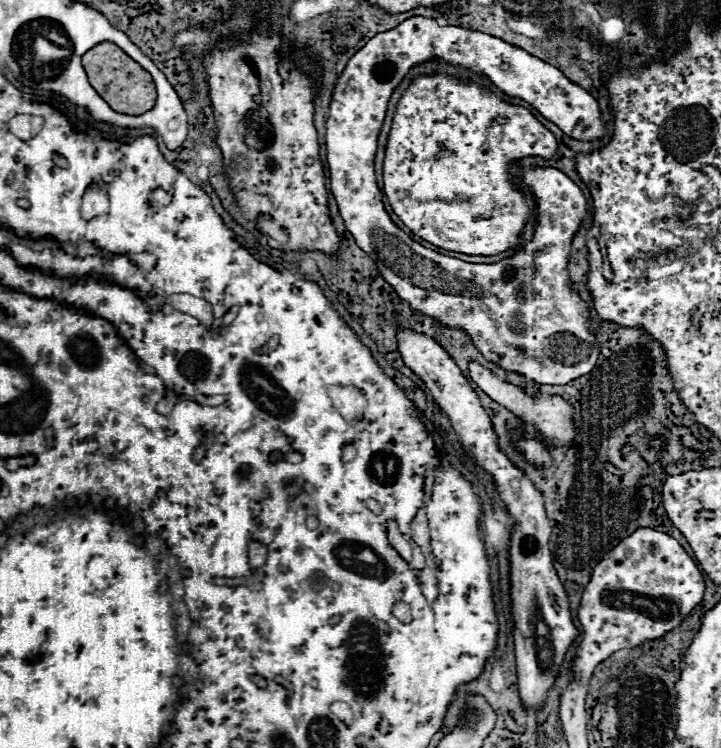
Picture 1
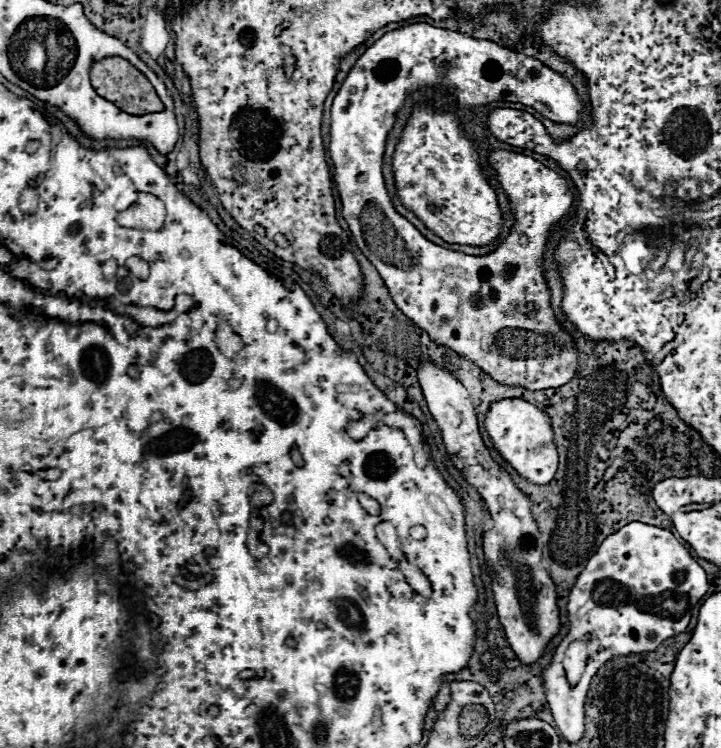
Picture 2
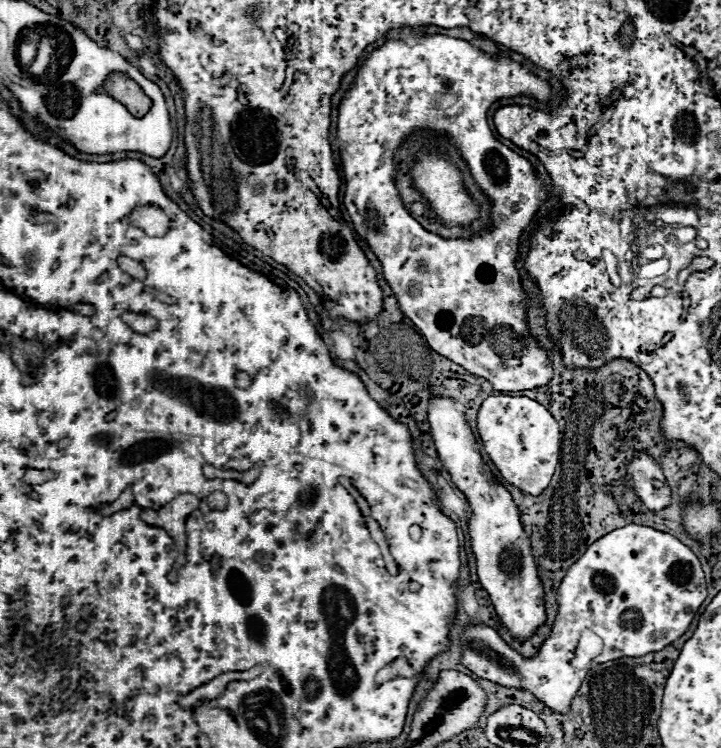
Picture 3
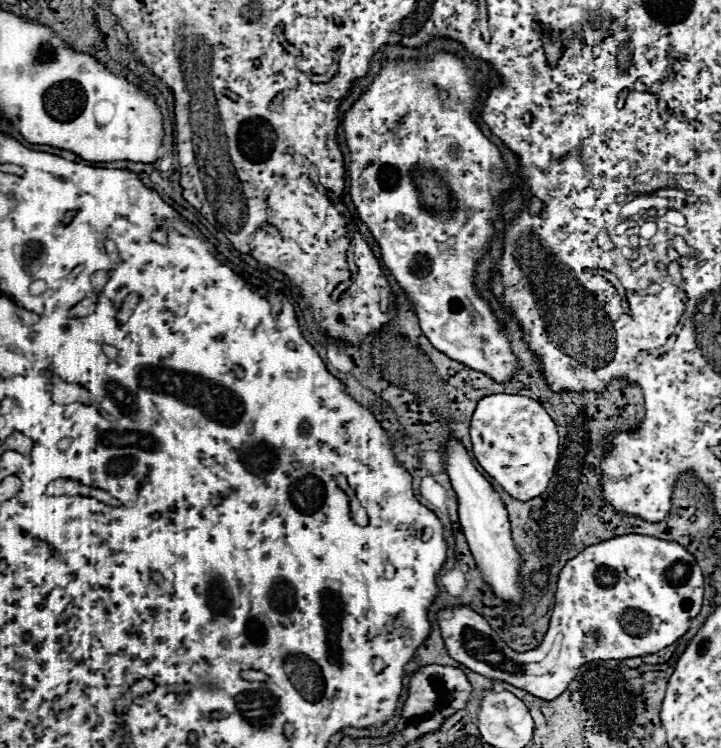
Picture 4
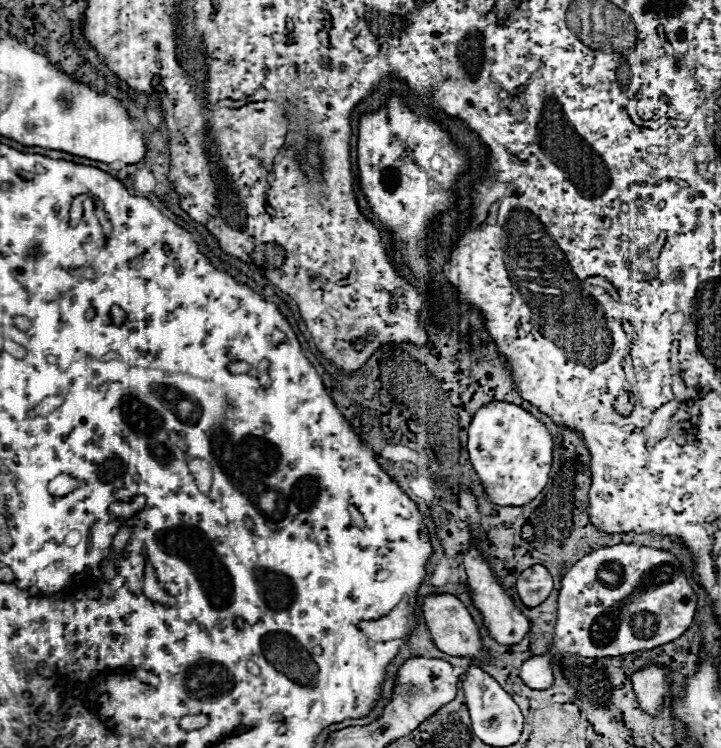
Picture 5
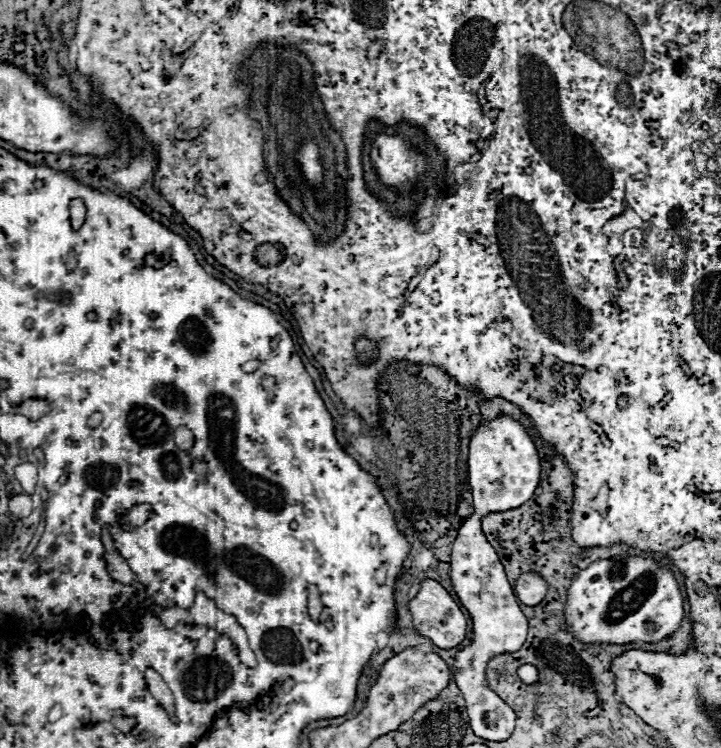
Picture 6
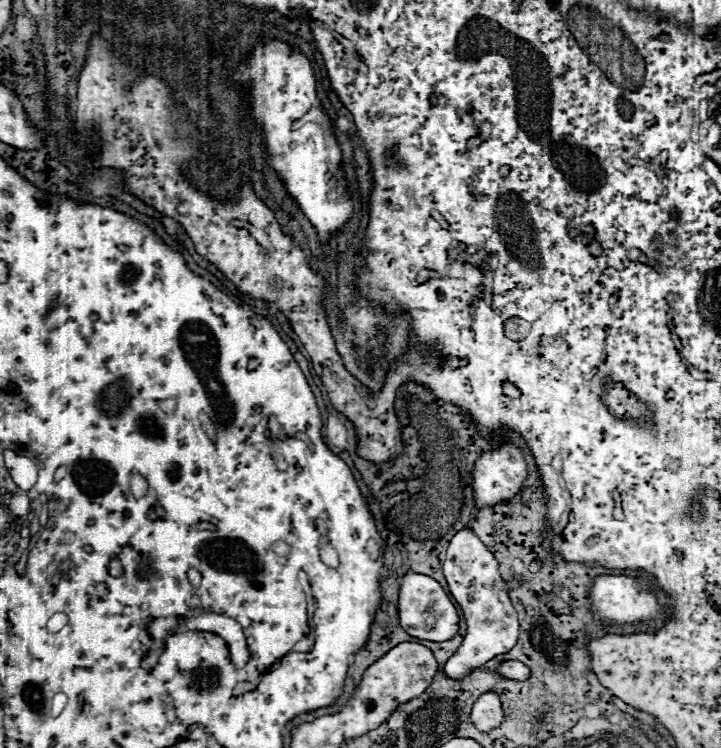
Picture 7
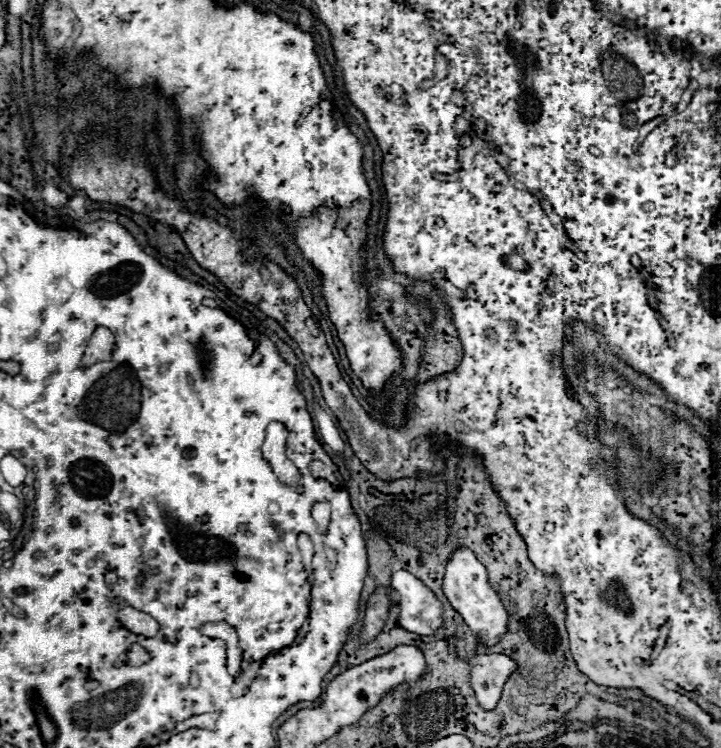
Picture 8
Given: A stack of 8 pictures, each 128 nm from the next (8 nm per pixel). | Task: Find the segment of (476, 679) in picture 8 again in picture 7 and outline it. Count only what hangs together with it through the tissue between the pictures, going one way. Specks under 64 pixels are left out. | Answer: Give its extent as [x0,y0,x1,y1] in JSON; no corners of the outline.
[472,660,530,732]

